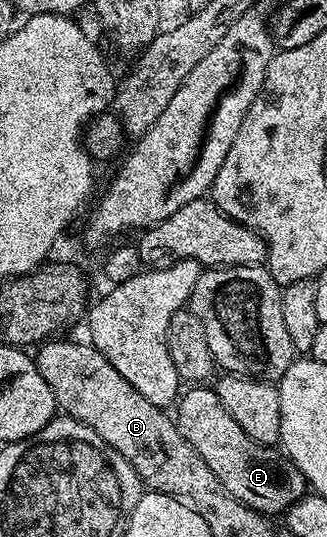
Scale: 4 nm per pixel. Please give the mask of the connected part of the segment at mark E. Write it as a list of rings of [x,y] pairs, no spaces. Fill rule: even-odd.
[[[209,385],[190,386],[189,392],[186,395],[184,392],[176,404],[175,422],[181,436],[198,451],[203,461],[207,461],[207,465],[211,465],[215,477],[219,477],[225,489],[240,503],[262,513],[288,512],[294,503],[307,494],[305,478],[280,454],[277,456],[272,446],[247,437],[247,433],[239,429],[239,421],[235,421],[235,417],[231,417],[231,413],[227,413],[219,401],[216,390],[205,386]]]

